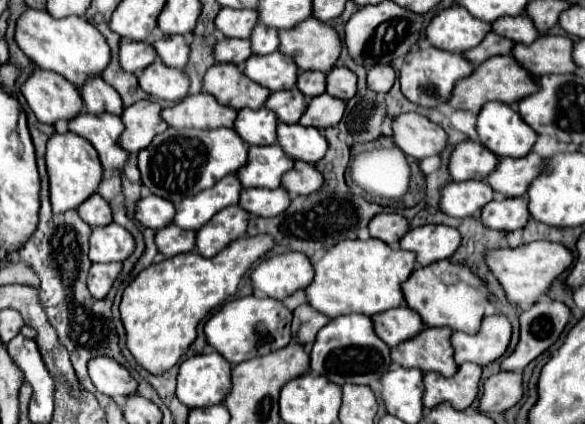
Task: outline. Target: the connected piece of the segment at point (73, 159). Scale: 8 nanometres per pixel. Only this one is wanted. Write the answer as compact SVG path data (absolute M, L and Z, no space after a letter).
M54 132L50 136L46 150L46 170L48 170L50 202L54 212L66 212L78 208L82 200L86 200L90 194L96 192L102 180L102 164L98 160L98 152L94 150L94 146L90 146L90 142L78 138L78 134L74 132L66 132L66 134Z

